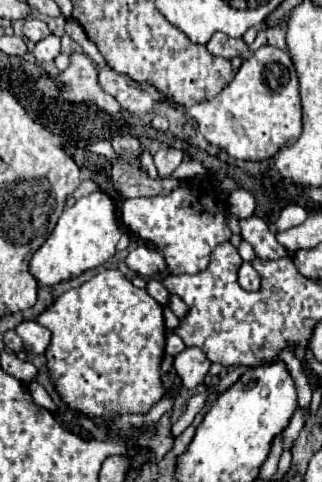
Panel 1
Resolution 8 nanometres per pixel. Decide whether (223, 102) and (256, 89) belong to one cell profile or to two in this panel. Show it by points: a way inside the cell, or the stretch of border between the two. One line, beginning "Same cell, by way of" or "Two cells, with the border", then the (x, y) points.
Same cell, by way of (235, 107), (246, 95)

